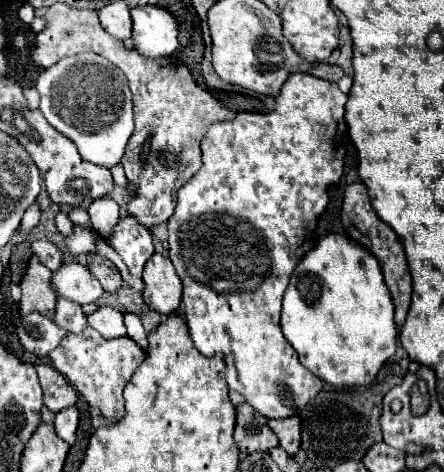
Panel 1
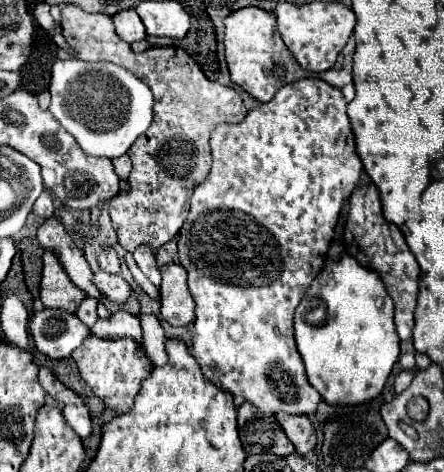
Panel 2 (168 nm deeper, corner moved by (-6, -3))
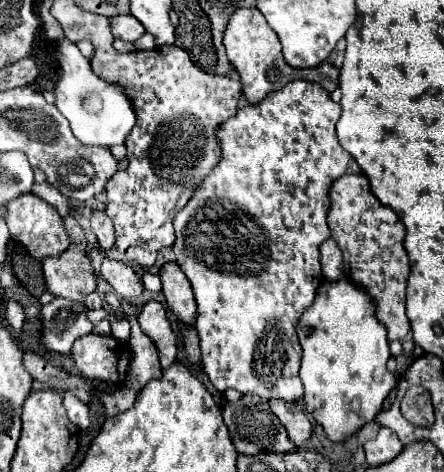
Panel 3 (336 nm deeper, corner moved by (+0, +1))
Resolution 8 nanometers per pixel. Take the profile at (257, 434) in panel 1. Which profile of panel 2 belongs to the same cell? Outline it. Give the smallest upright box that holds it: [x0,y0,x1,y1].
[238,402,294,456]

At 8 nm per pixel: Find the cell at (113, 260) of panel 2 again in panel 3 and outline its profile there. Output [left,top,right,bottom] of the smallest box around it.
[90,210,114,252]

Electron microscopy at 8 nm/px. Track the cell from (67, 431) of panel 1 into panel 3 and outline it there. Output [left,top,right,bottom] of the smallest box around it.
[64,392,90,428]

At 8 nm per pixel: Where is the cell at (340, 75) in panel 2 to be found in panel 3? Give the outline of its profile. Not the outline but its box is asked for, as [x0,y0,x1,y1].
[224,8,338,104]

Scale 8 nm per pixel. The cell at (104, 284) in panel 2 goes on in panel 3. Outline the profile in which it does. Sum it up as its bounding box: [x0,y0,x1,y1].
[100,258,144,300]

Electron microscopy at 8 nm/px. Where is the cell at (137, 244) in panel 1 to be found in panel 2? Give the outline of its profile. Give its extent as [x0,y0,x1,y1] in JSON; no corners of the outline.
[134,244,160,286]

